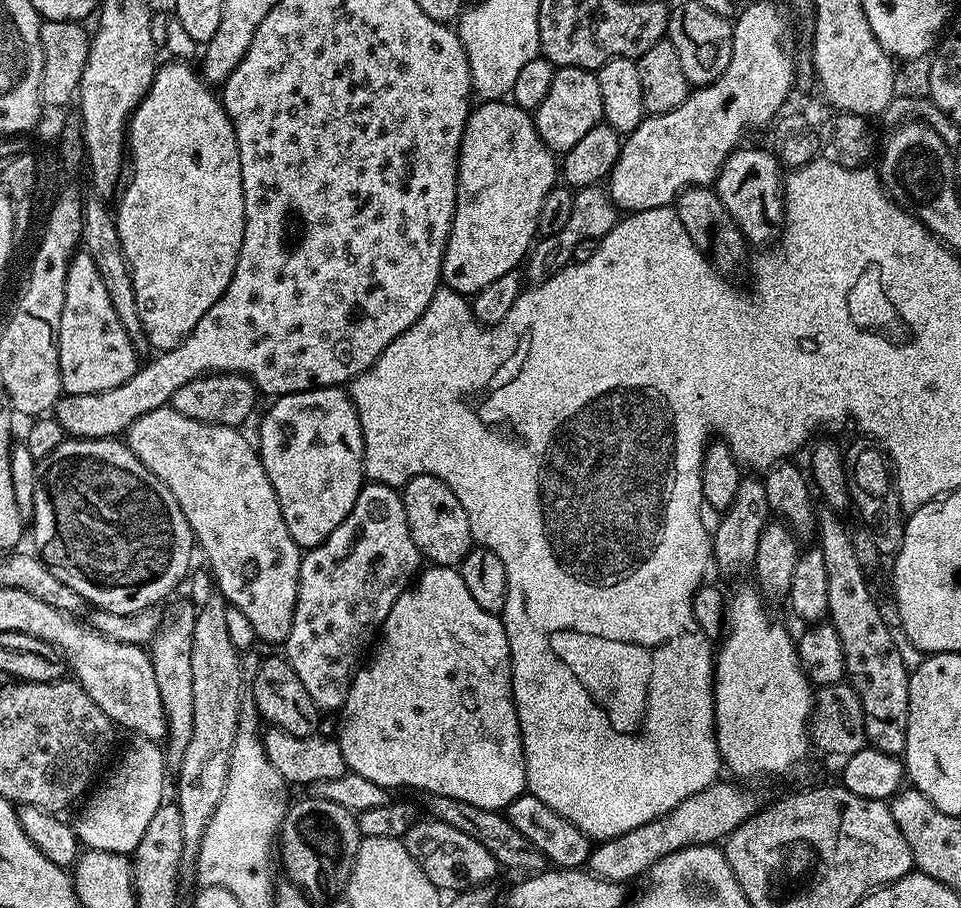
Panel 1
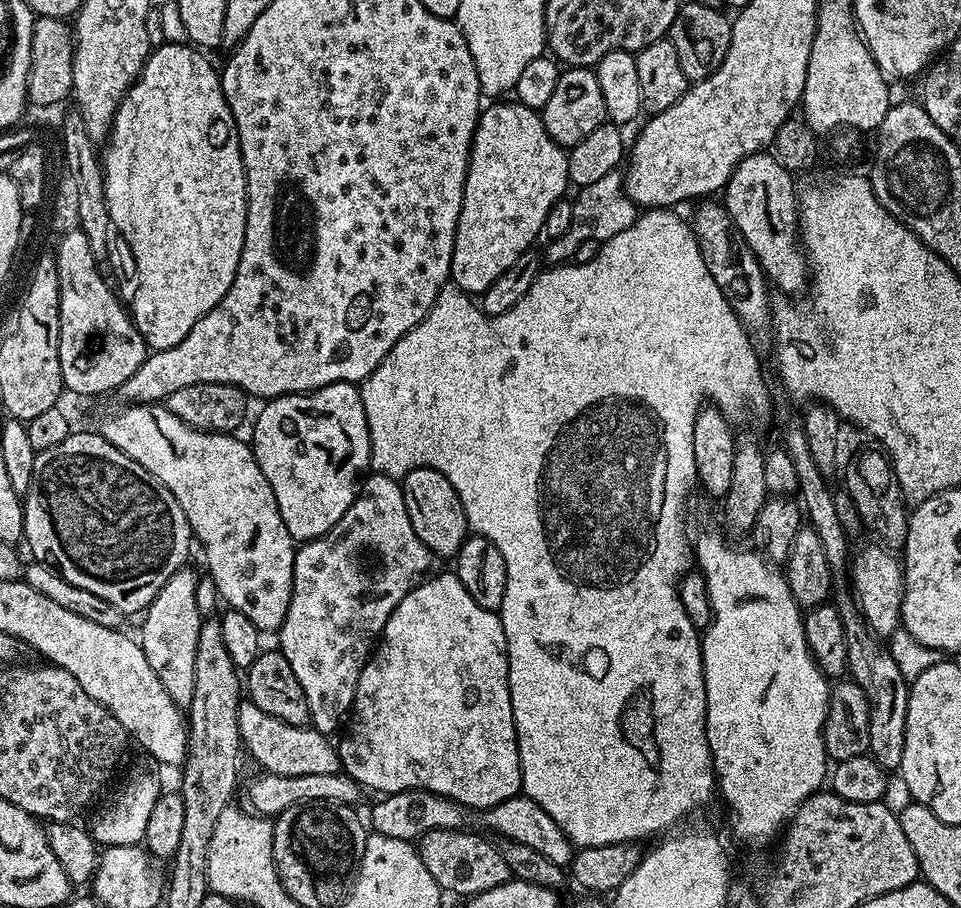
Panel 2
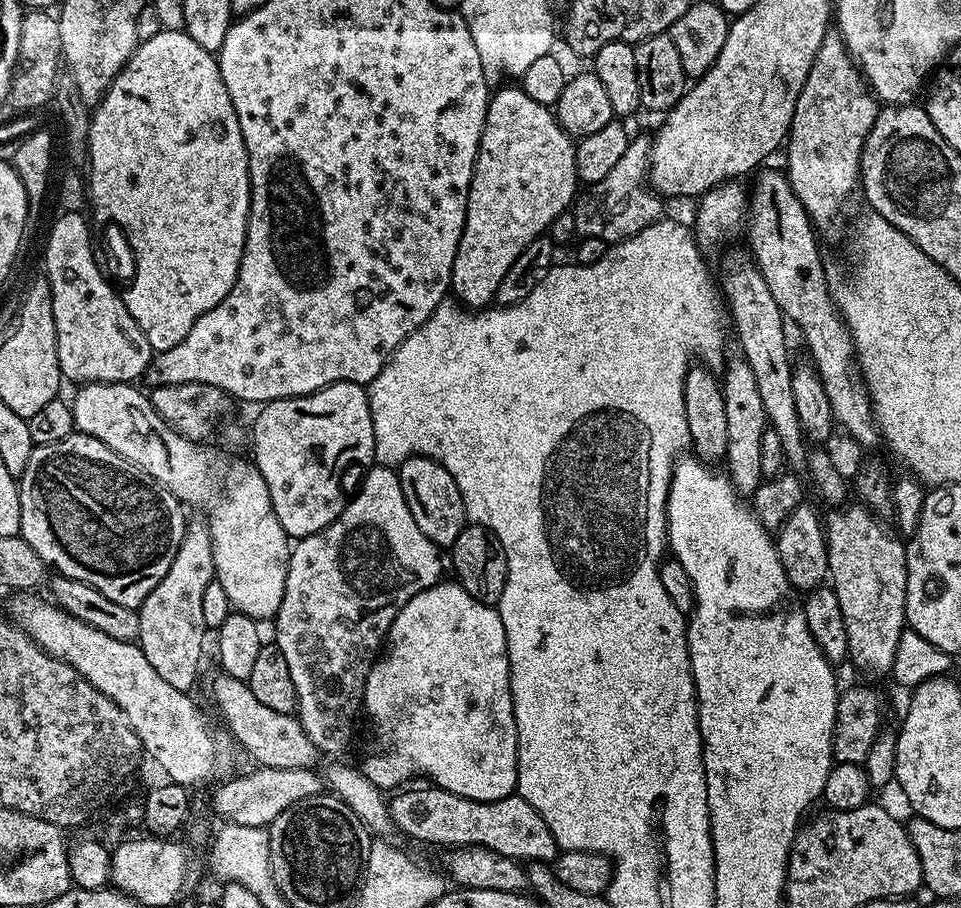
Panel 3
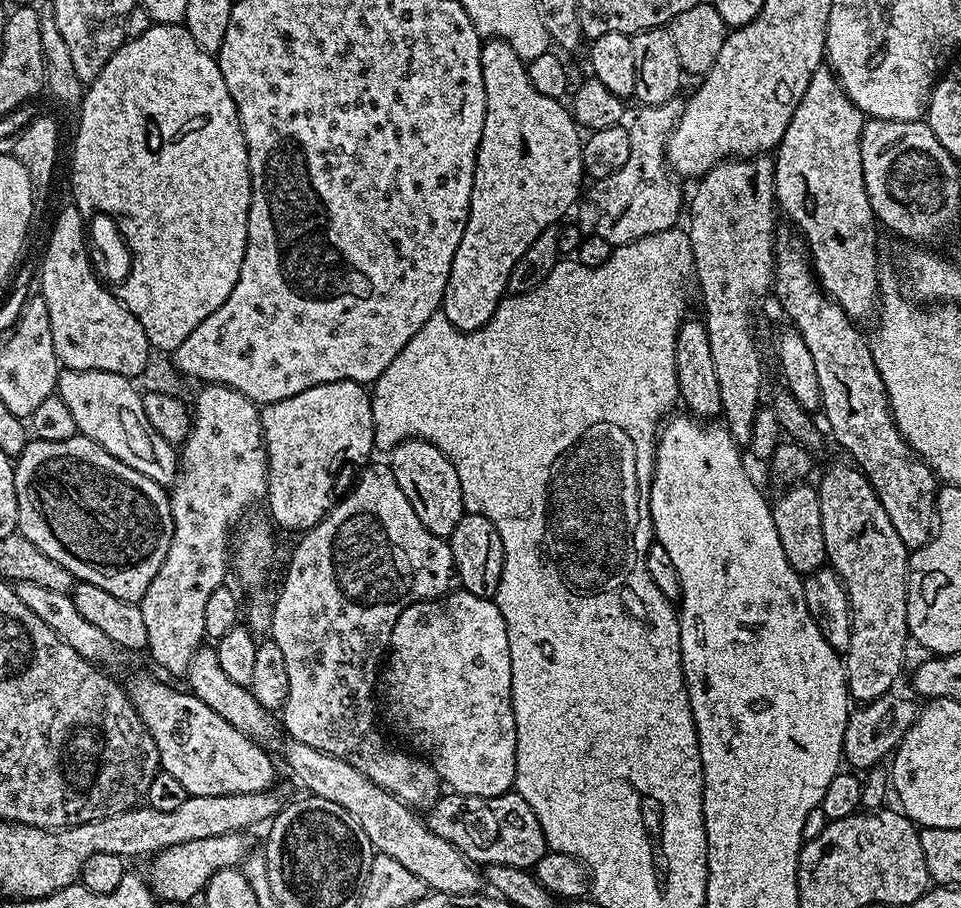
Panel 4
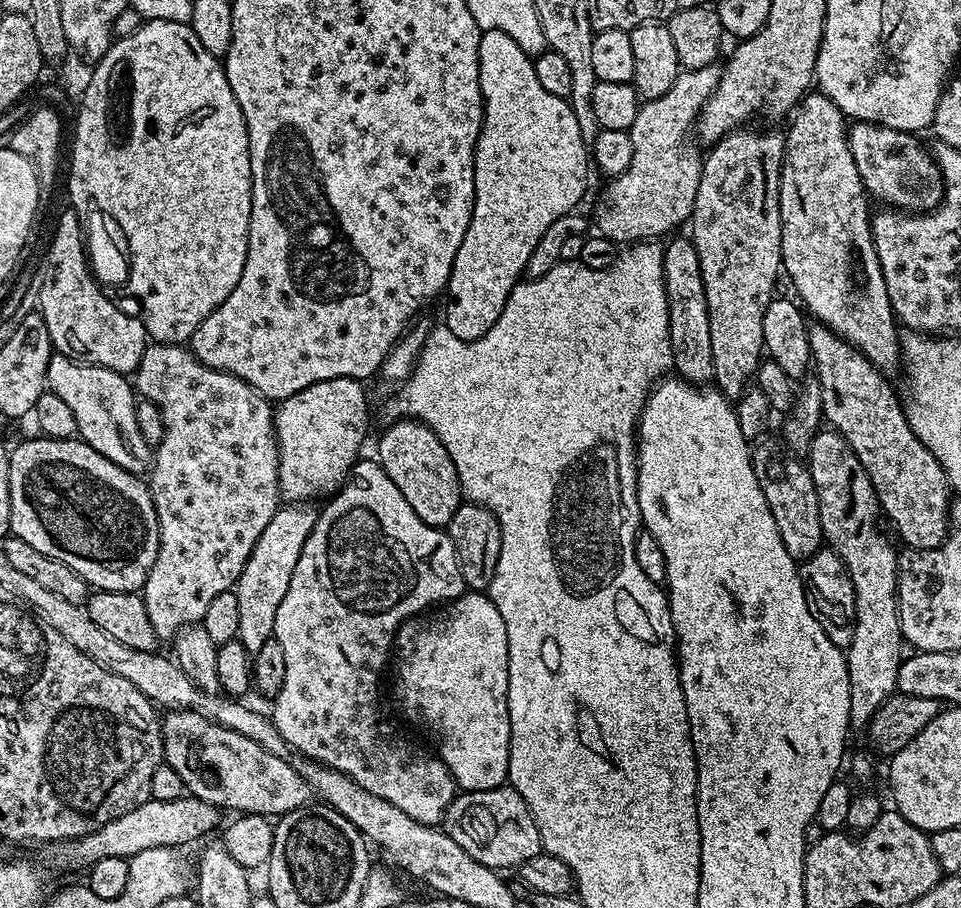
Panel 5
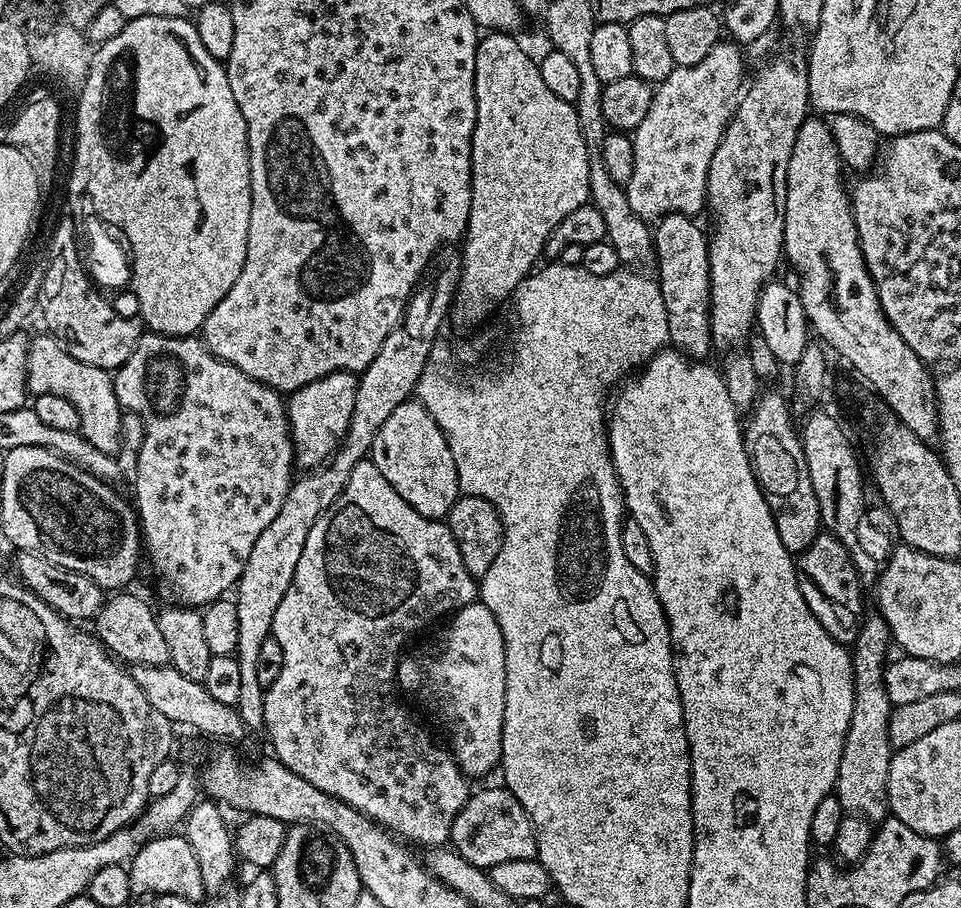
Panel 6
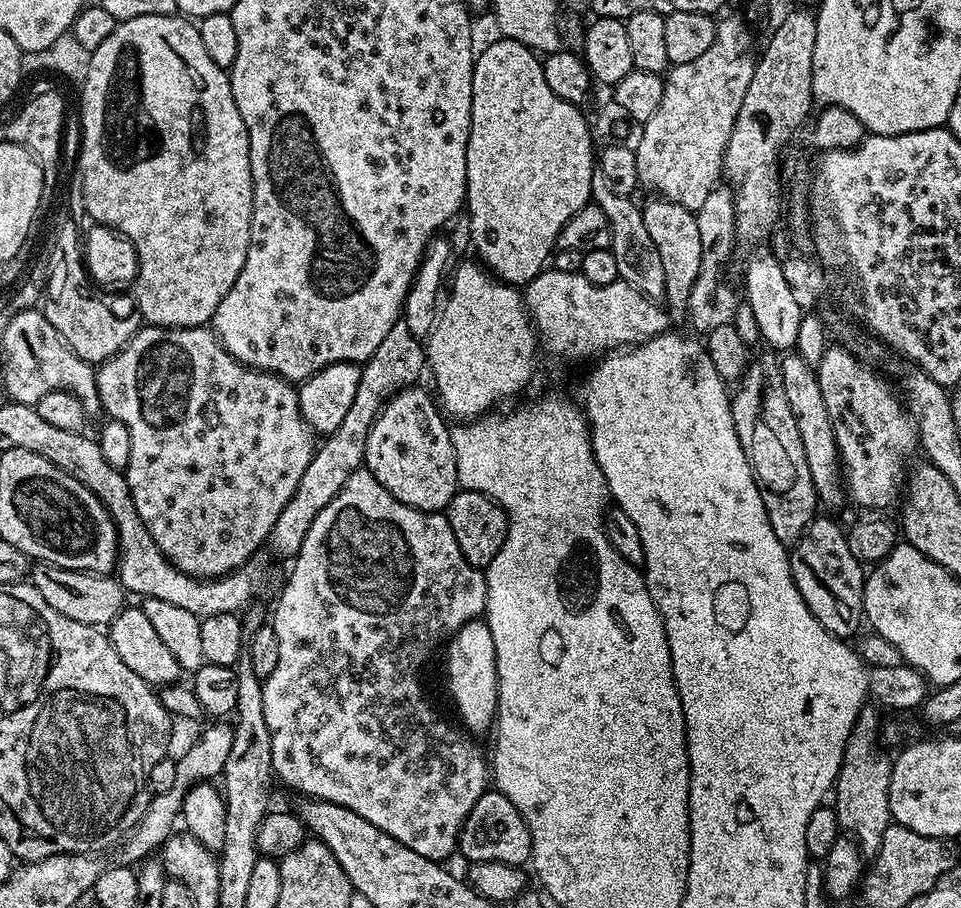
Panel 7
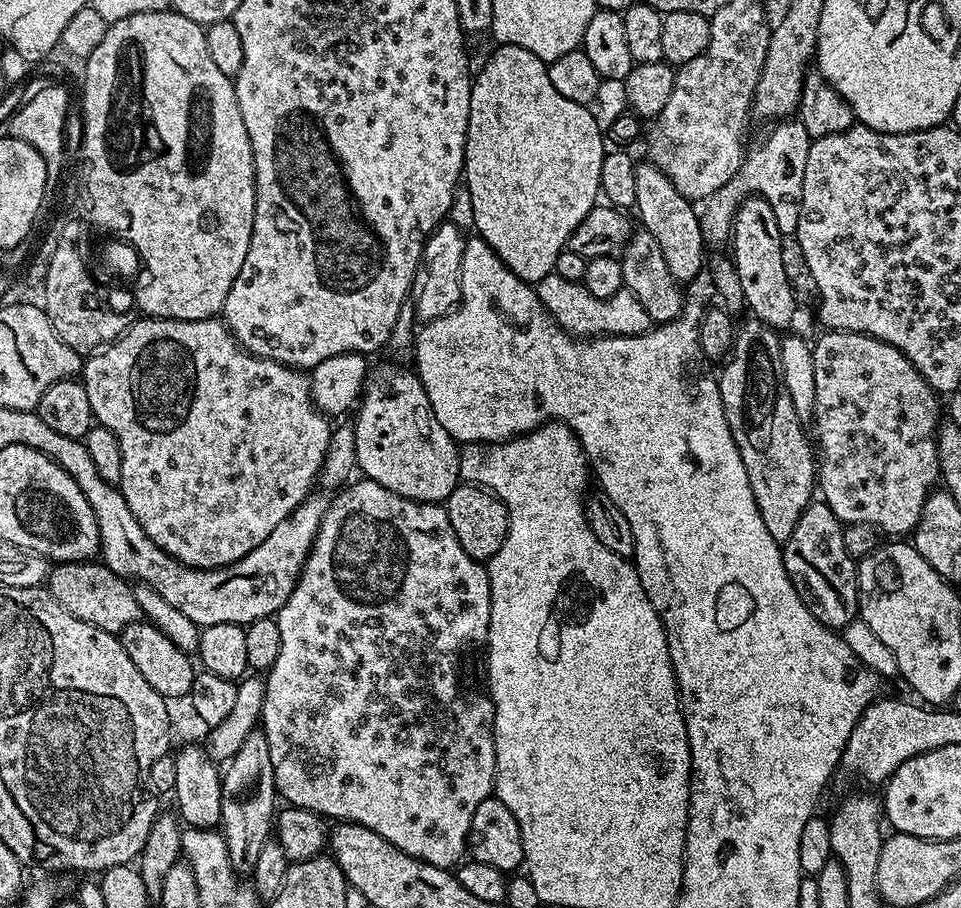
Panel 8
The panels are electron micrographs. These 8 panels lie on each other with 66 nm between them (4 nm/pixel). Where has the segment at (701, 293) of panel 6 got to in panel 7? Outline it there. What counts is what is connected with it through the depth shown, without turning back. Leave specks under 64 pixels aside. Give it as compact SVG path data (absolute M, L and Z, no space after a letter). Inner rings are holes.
M652 198L652 201L648 205L644 204L642 209L647 233L658 248L666 272L663 303L673 321L683 321L688 315L691 291L698 274L702 271L702 238L698 234L696 214L686 206L678 206L678 202L670 202L663 198Z

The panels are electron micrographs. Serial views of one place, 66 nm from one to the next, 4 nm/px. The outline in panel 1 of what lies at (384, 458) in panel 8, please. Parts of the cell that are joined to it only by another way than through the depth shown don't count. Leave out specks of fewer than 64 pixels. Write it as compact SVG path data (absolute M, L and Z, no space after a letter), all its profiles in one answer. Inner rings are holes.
M415 476L404 485L402 495L410 534L420 547L421 557L436 566L459 565L474 547L474 541L466 510L462 510L462 502L458 502L454 490L433 476Z

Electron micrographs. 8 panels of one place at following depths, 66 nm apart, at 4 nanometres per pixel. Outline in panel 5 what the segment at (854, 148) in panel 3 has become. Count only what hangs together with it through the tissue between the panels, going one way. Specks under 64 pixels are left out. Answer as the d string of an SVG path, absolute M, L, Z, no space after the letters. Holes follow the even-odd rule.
M819 90L809 91L805 95L791 120L792 125L786 128L784 138L784 161L780 179L780 263L783 271L792 279L799 303L809 313L812 311L823 327L854 345L881 372L891 374L902 364L902 338L900 334L896 334L898 321L892 312L890 298L886 294L886 278L882 278L882 266L874 250L872 216L868 212L870 197L864 190L858 166L854 166L854 154L850 154L849 121L844 112Z

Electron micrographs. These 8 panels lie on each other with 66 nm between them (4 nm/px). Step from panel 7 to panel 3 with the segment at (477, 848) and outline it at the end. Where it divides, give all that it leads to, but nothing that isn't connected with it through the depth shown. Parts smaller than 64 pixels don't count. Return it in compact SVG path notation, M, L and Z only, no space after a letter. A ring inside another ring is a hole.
M435 786L424 787L428 788L405 787L387 801L393 825L412 839L425 840L428 844L448 844L449 849L486 847L519 862L555 861L558 849L550 826L542 822L542 814L520 795L482 802L450 794L450 790Z

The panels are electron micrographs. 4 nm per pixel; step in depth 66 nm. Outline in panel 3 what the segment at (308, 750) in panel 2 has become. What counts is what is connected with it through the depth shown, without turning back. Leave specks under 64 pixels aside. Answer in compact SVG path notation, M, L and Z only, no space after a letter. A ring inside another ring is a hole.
M218 672L212 680L212 696L225 720L227 731L237 745L252 756L259 767L302 769L315 767L320 753L306 737L299 719L291 713L272 710L255 698L247 681Z

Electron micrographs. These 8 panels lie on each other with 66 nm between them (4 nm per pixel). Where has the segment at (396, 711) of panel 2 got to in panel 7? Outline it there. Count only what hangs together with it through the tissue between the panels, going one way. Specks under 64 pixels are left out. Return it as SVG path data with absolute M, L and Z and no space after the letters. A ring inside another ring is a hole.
M483 619L472 620L456 631L450 641L452 657L444 664L444 672L448 675L448 692L456 703L456 712L460 715L459 723L469 733L484 732L496 722L496 655L494 654L494 638L490 635L487 623Z

